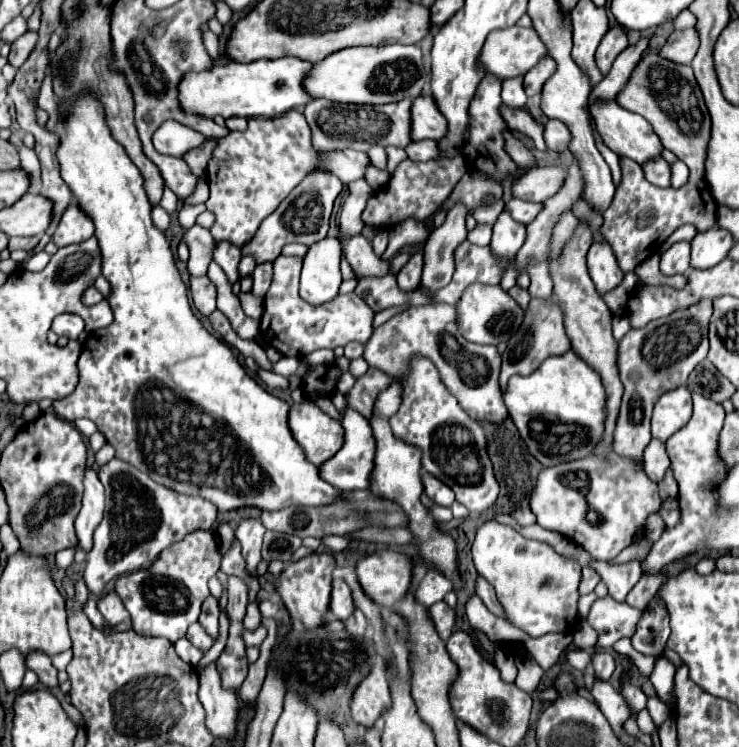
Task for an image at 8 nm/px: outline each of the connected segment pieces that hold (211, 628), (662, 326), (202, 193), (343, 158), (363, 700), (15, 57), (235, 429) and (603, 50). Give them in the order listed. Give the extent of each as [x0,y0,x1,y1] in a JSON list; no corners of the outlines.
[[199,596,219,640],[613,300,711,458],[185,176,209,204],[321,150,371,184],[351,664,389,728],[9,32,39,68],[53,92,341,512],[597,26,629,74]]

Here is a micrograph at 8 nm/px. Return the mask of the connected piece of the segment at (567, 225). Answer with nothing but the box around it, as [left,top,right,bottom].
[551,210,577,258]

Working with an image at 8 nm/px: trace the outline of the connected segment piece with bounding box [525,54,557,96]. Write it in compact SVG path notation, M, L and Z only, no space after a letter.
M549 54L545 58L541 58L541 62L537 66L533 66L533 70L529 70L529 74L525 74L525 94L527 96L535 96L543 90L543 84L547 82L547 78L555 72L555 62L553 58L549 58Z

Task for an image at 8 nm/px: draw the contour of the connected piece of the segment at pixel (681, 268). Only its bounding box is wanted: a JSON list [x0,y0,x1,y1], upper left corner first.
[661,242,691,276]

